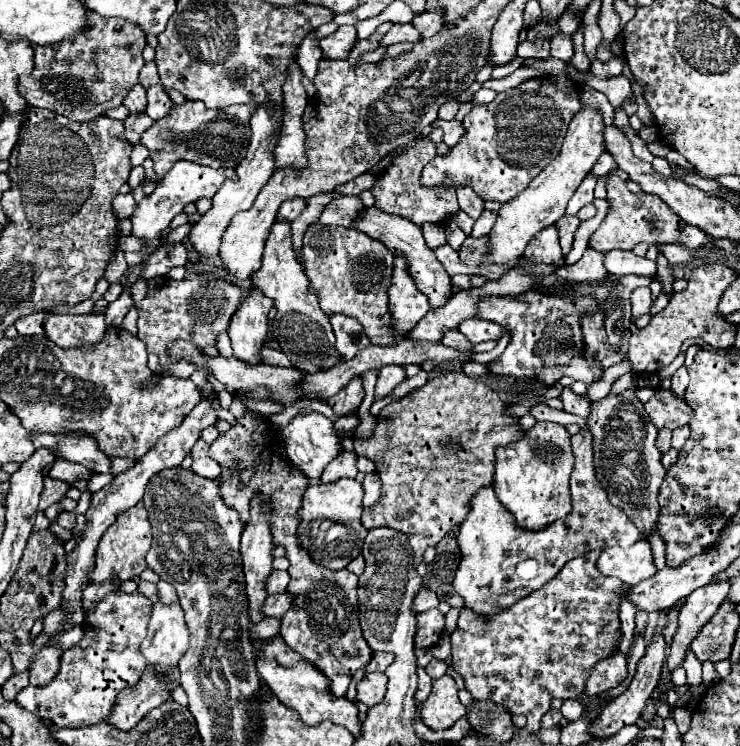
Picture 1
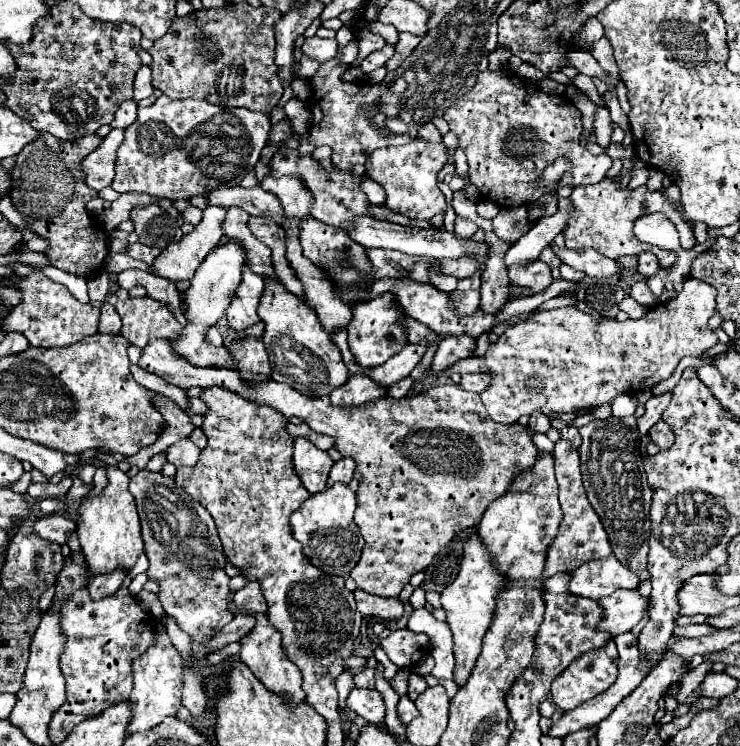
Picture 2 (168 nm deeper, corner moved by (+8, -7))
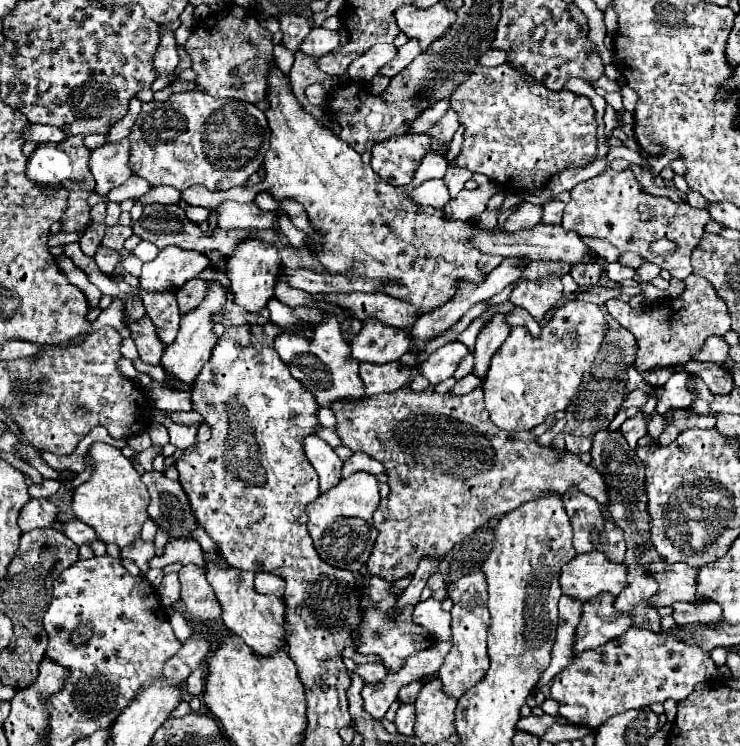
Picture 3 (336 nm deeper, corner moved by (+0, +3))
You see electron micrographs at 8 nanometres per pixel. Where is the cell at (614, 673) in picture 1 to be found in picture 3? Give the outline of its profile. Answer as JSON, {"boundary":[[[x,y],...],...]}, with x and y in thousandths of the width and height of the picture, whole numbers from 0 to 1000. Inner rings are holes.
{"boundary":[[[853,840],[839,854],[831,854],[831,859],[820,859],[815,870],[796,870],[793,875],[777,878],[772,891],[750,908],[745,918],[745,937],[755,940],[755,958],[766,964],[772,972],[791,972],[807,977],[823,961],[842,956],[847,950],[864,950],[885,940],[896,942],[904,934],[912,940],[923,940],[939,926],[939,918],[969,910],[972,910],[969,894],[955,873],[945,870],[942,865],[926,865],[920,859],[912,859],[909,854],[896,854],[877,843]]]}

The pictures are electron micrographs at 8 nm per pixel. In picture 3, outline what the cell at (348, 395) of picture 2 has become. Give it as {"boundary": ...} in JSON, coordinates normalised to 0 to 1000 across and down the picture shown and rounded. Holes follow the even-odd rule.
{"boundary":[[[542,484],[518,487],[518,489],[488,487],[485,497],[493,513],[493,529],[536,524],[539,519],[550,516],[555,508],[555,492],[545,489]]]}

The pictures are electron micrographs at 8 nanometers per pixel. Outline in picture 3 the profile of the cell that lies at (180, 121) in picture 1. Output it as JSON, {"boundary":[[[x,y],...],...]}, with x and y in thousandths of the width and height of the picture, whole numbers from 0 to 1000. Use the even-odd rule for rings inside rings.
{"boundary":[[[247,122],[234,125],[220,138],[193,138],[188,162],[182,162],[182,173],[177,173],[174,189],[177,229],[180,235],[199,240],[201,248],[231,248],[239,256],[247,256],[255,248],[269,245],[282,256],[304,256],[318,248],[331,248],[336,235],[342,235],[355,218],[355,210],[364,200],[364,168],[358,151],[342,138],[291,133],[272,122]]]}

